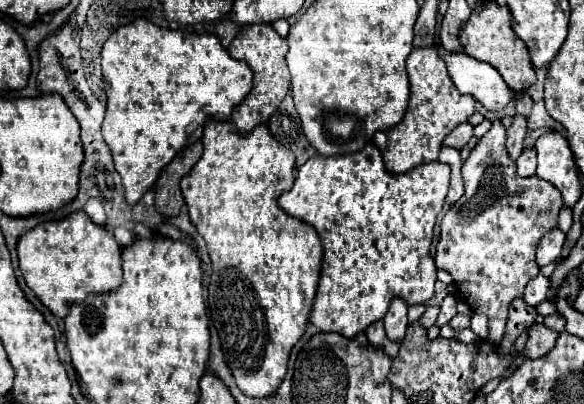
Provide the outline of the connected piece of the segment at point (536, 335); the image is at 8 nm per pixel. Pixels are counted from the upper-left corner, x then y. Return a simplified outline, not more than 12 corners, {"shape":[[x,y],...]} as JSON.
{"shape":[[533,324],[523,356],[543,358],[555,346],[557,332]]}

